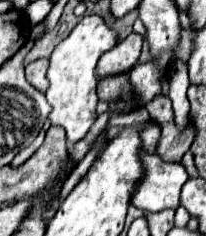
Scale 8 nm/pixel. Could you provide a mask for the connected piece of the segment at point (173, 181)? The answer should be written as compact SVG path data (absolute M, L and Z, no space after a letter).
M142 151L140 161L142 161L144 173L134 187L134 193L132 193L132 199L130 199L132 205L142 209L142 211L162 211L162 209L168 209L168 207L176 209L180 205L180 189L188 181L186 167L182 163L166 163L156 153L150 155L146 151Z

